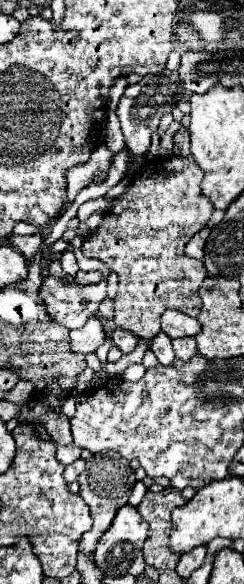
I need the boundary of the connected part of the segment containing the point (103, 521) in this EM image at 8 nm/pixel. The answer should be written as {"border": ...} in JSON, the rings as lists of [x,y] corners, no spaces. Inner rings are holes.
{"border":[[[104,452],[100,456],[94,456],[90,462],[86,462],[86,470],[80,474],[78,484],[80,484],[80,496],[90,506],[90,514],[92,514],[92,520],[94,520],[92,530],[88,530],[80,538],[78,548],[80,548],[80,552],[84,556],[94,556],[98,538],[112,524],[118,508],[122,508],[124,504],[128,504],[128,496],[130,496],[130,492],[132,492],[132,488],[136,484],[136,476],[134,476],[134,470],[130,468],[128,460],[124,460],[116,452]]]}

